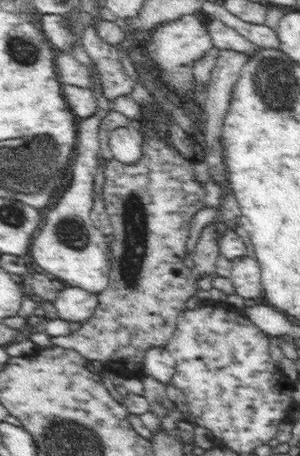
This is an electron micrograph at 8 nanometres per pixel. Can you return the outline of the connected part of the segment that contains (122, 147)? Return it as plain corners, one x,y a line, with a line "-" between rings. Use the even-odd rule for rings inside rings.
119,127
109,133
109,146
114,160
132,165
142,157
143,137
135,128

